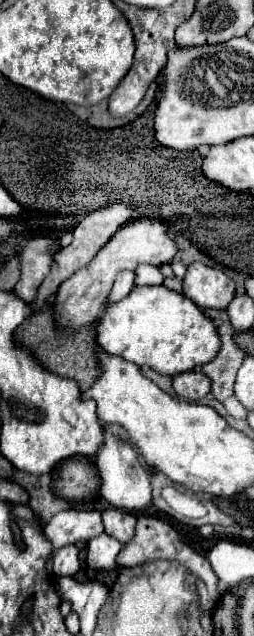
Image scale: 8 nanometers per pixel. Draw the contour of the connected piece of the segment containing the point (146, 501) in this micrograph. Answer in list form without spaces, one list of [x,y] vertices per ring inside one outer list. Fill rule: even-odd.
[[[105,432],[103,434],[103,444],[101,444],[101,454],[97,456],[97,468],[101,474],[101,496],[113,506],[121,508],[127,512],[143,510],[145,506],[151,504],[151,486],[149,486],[149,474],[147,470],[139,464],[135,448],[121,440],[119,436]]]

